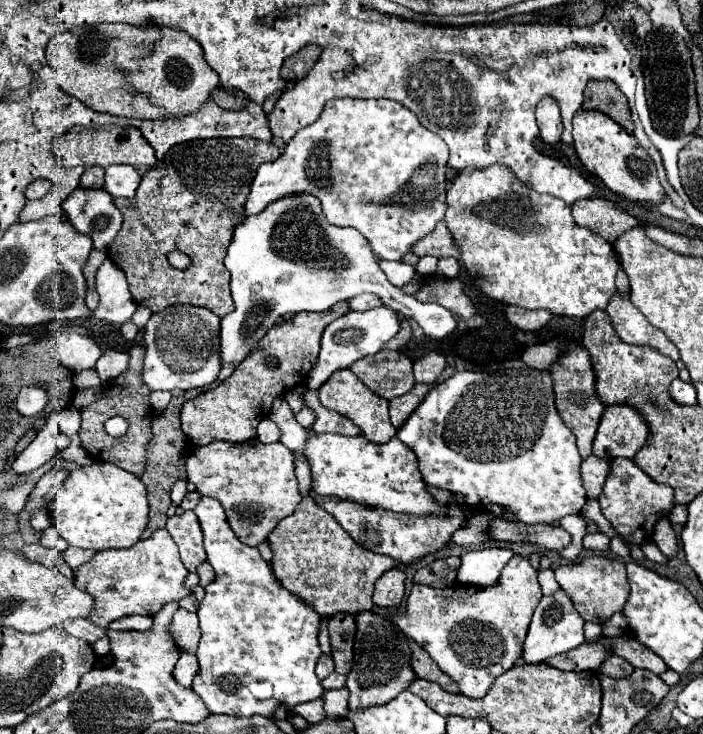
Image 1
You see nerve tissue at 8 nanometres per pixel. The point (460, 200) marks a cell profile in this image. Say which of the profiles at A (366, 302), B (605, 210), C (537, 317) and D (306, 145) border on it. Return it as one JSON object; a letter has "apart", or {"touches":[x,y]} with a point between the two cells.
{"A":"apart","B":{"touches":[588,227]},"C":{"touches":[530,309]},"D":{"touches":[446,201]}}

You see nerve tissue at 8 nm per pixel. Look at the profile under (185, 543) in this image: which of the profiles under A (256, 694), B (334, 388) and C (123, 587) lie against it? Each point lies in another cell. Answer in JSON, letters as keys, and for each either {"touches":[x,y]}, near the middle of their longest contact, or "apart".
{"A":{"touches":[202,534]},"B":"apart","C":{"touches":[178,549]}}

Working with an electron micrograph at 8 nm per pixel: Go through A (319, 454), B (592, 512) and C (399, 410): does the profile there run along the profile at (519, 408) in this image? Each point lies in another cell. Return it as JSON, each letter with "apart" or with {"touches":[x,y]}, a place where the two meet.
{"A":{"touches":[415,457]},"B":{"touches":[583,506]},"C":{"touches":[415,408]}}

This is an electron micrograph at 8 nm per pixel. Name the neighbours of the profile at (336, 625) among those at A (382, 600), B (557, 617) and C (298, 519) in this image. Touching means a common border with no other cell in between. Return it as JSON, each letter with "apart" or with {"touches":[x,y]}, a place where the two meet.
{"A":"apart","B":"apart","C":{"touches":[341,612]}}

